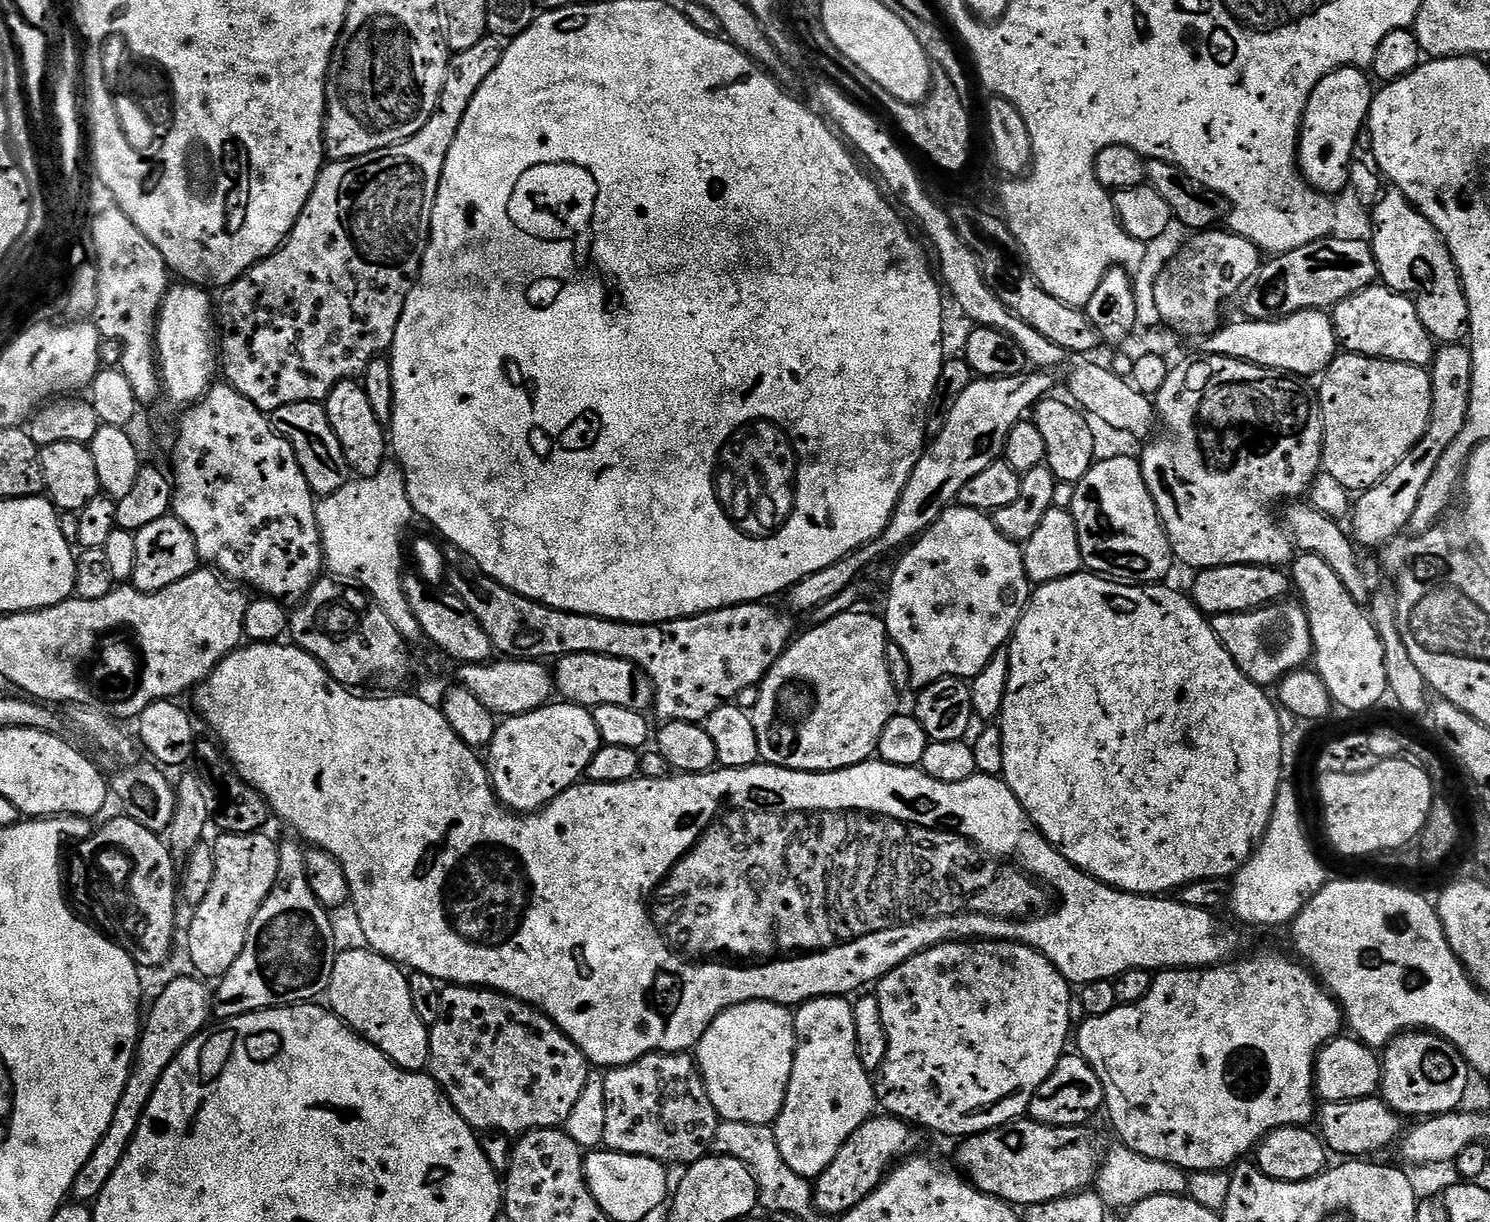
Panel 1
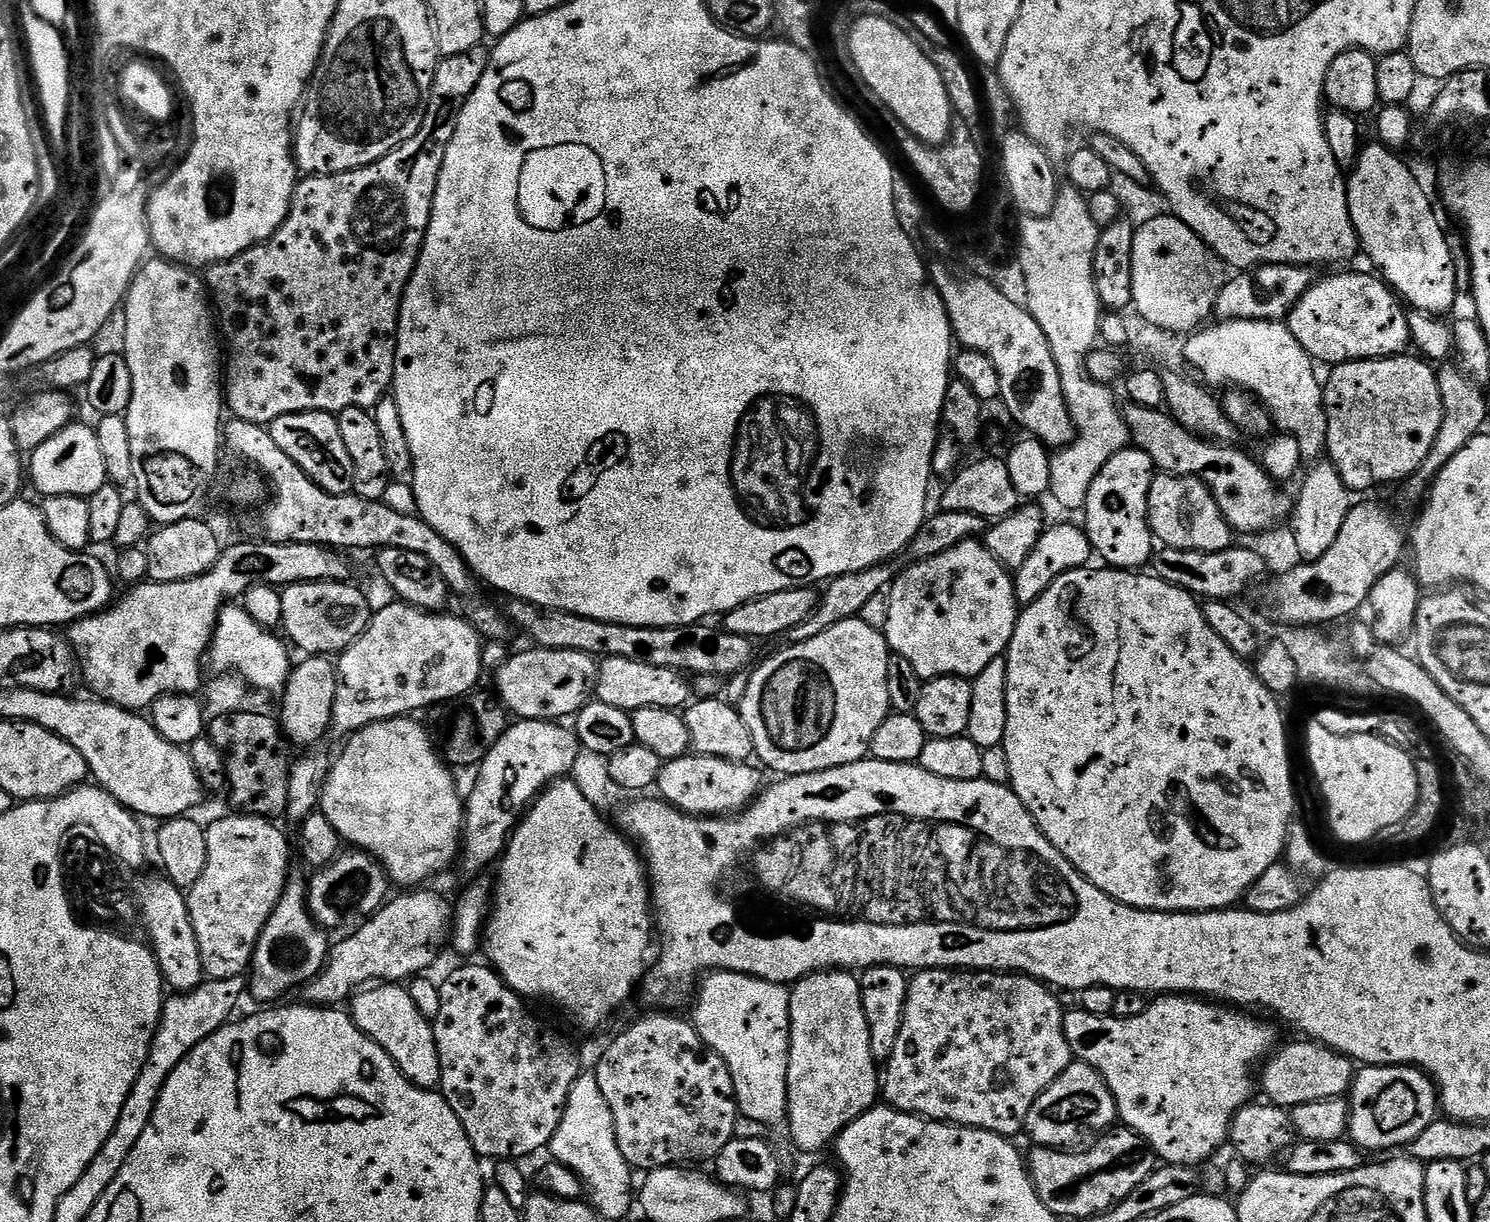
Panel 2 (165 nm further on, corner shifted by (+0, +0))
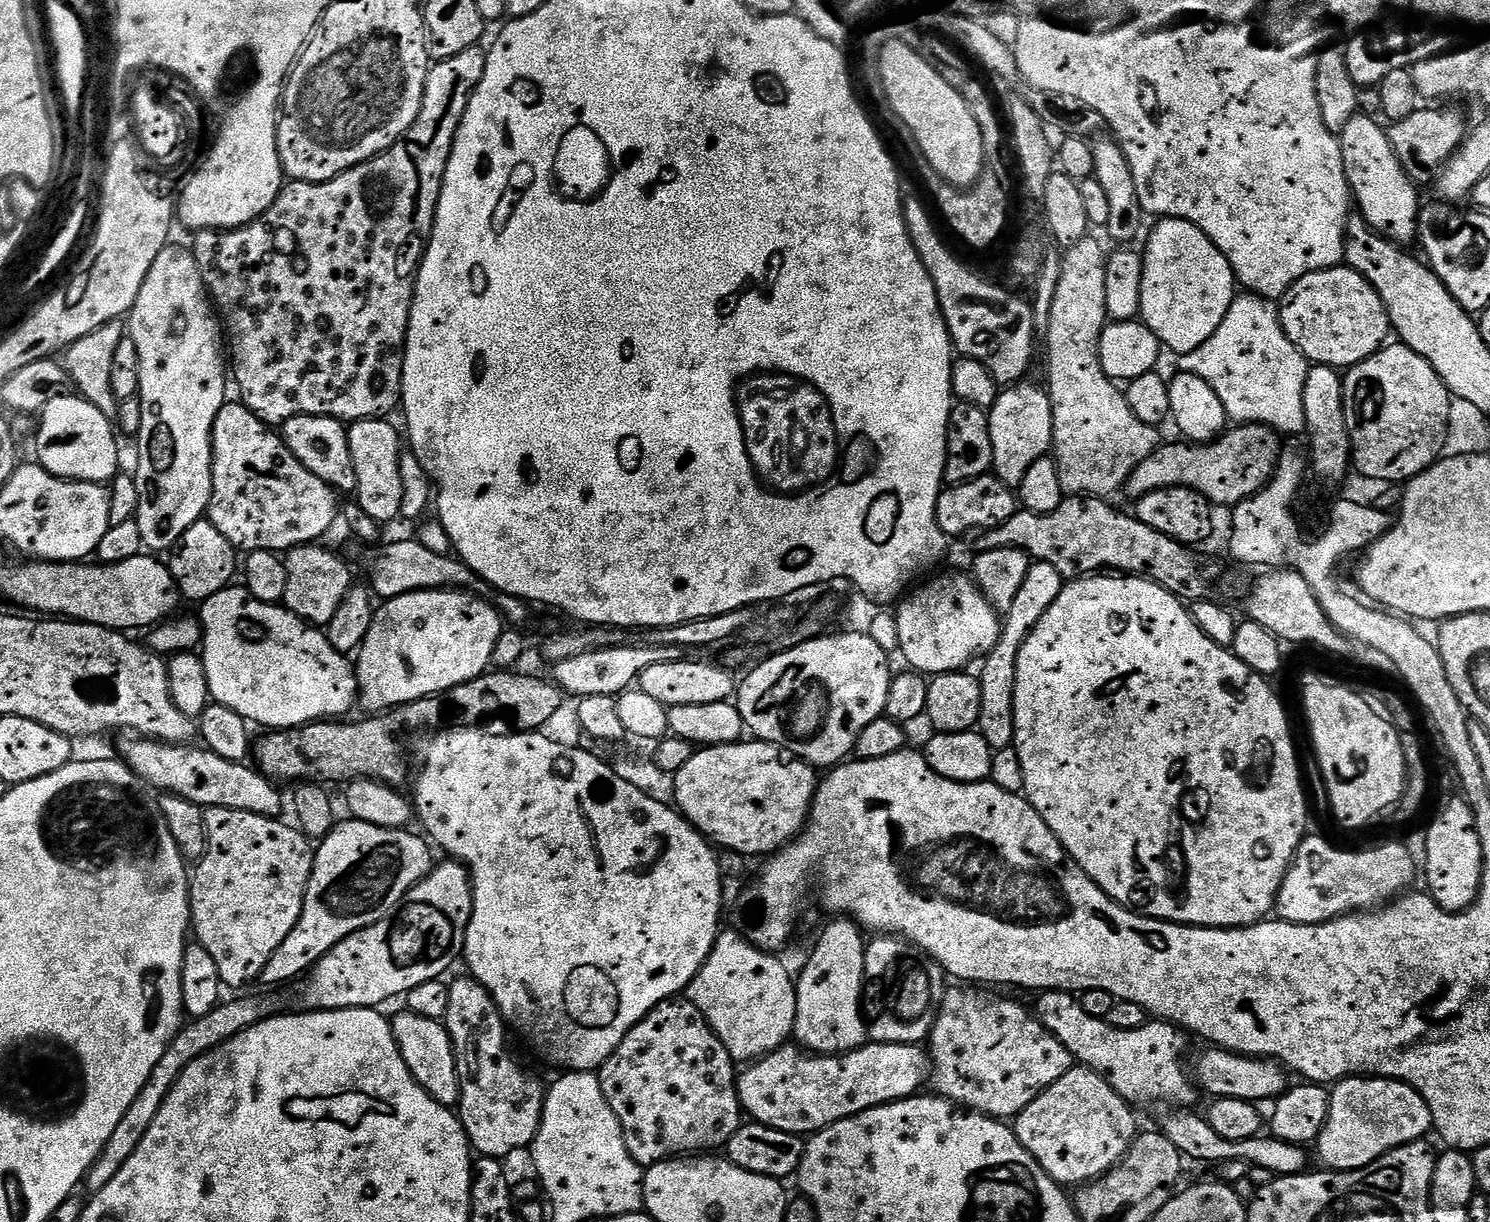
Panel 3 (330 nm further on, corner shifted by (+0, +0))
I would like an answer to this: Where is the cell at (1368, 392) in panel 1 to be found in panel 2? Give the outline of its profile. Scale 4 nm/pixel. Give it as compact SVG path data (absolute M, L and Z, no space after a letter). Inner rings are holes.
M1405 354L1403 356L1383 356L1380 360L1351 360L1348 364L1335 365L1329 371L1332 373L1329 374L1328 380L1326 376L1326 383L1323 385L1324 409L1328 419L1328 450L1326 456L1338 470L1342 482L1346 482L1346 486L1353 493L1359 494L1359 492L1366 491L1367 488L1376 488L1379 484L1392 484L1395 480L1407 481L1409 476L1413 476L1420 469L1426 454L1430 454L1430 446L1434 446L1434 438L1438 438L1438 430L1442 426L1442 394L1436 381L1437 373L1431 363L1413 356L1412 354Z

